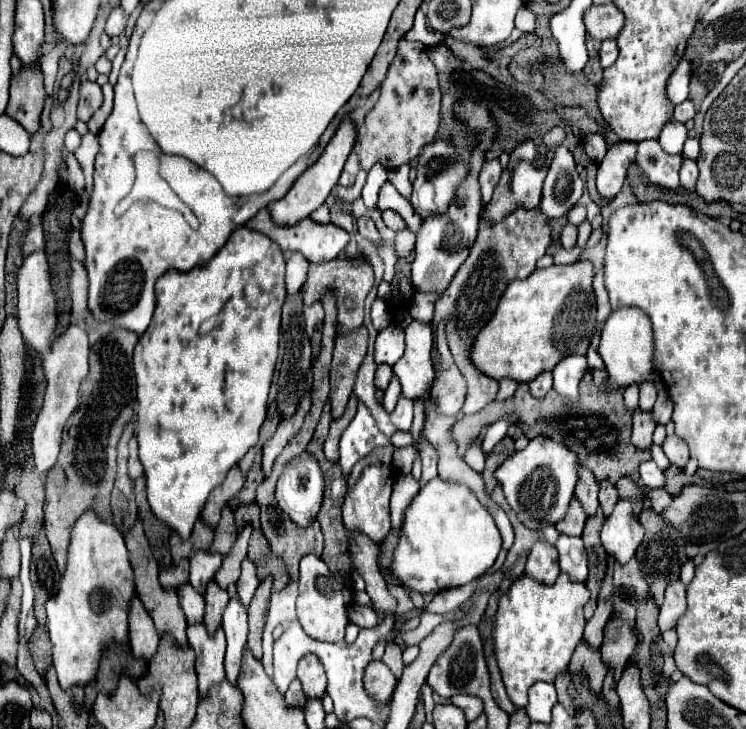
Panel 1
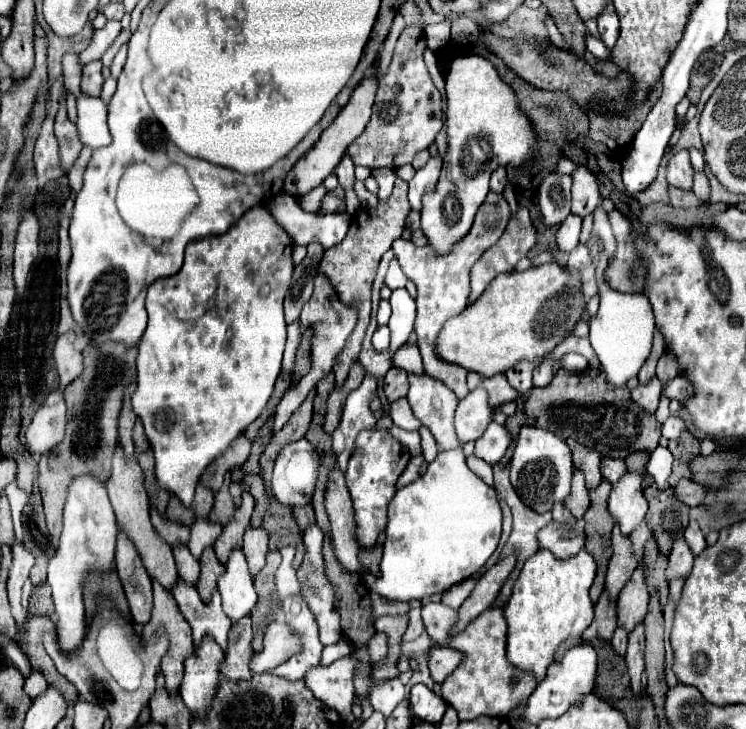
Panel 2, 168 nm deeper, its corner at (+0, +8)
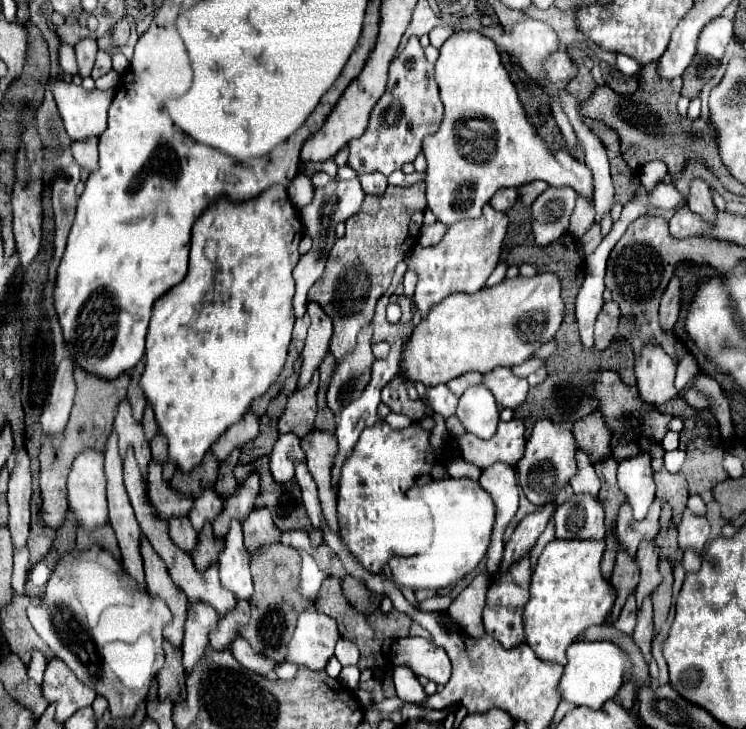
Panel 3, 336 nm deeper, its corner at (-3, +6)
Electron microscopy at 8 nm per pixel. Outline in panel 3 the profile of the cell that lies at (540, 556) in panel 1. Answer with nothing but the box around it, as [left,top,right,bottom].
[553,495,605,541]

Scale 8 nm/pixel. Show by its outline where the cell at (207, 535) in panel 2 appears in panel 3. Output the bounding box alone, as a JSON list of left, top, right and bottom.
[189,489,223,533]

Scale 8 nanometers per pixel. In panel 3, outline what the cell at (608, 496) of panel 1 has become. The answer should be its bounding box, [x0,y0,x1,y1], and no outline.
[613,441,639,463]

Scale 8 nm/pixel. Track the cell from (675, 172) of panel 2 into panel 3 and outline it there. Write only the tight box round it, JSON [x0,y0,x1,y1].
[687,177,715,223]

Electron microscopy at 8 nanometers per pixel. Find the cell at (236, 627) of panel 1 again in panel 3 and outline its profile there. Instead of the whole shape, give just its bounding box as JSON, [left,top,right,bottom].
[219,521,253,601]

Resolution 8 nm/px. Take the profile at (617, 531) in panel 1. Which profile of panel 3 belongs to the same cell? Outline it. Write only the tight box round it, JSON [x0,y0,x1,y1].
[617,453,655,519]

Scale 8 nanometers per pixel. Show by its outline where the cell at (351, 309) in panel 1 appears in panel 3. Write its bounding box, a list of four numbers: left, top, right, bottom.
[297,303,333,389]

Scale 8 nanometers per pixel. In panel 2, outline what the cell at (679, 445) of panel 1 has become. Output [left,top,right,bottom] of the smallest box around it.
[662,413,684,439]

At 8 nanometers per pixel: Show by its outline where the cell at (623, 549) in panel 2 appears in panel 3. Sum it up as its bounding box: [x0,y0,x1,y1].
[615,501,661,557]

